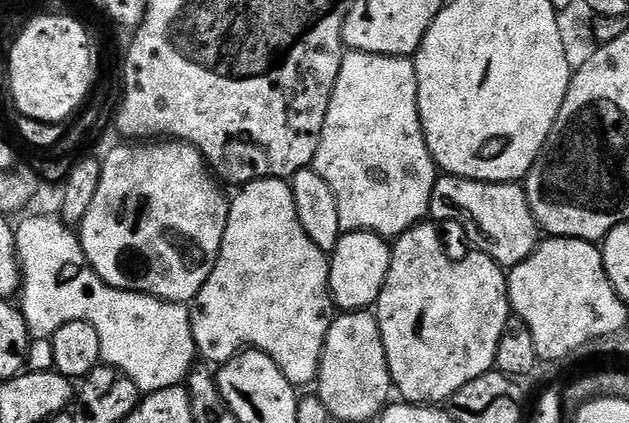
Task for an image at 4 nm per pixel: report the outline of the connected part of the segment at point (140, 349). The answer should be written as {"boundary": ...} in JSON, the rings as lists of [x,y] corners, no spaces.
{"boundary":[[[46,216],[21,221],[16,228],[16,252],[20,255],[24,298],[19,299],[18,304],[28,323],[29,333],[35,339],[49,339],[62,326],[66,326],[66,322],[90,322],[90,326],[98,330],[101,361],[132,380],[141,393],[181,387],[192,372],[195,360],[198,360],[191,311],[183,304],[171,304],[168,300],[160,300],[144,292],[127,292],[125,288],[110,286],[95,270],[82,263],[78,255],[77,233],[63,220]]]}

